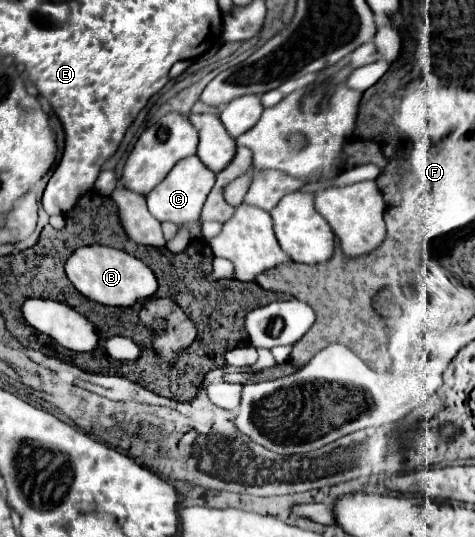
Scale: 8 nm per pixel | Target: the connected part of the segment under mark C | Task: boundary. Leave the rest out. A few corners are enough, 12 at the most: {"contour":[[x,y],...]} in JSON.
{"contour":[[198,156],[180,160],[148,196],[160,222],[200,234],[216,176]]}

